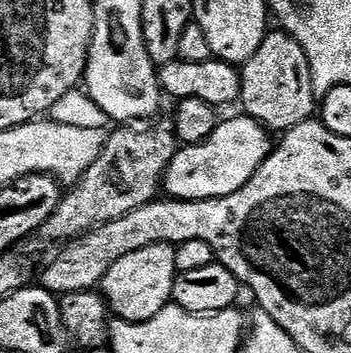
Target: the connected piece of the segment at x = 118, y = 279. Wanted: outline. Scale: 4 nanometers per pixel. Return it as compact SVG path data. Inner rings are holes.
M151 245L142 251L122 255L102 282L102 296L109 310L121 321L154 319L162 307L172 301L172 288L176 282L176 250L171 245Z

